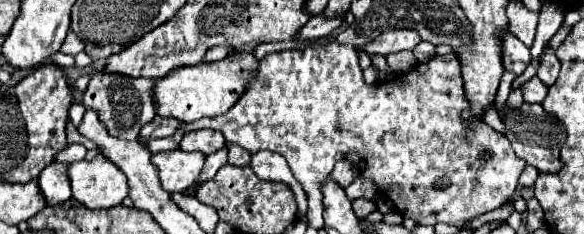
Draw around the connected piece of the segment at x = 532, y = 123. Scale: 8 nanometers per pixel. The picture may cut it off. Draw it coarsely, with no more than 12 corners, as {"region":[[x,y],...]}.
{"region":[[543,105],[499,117],[515,155],[559,171],[565,127]]}

